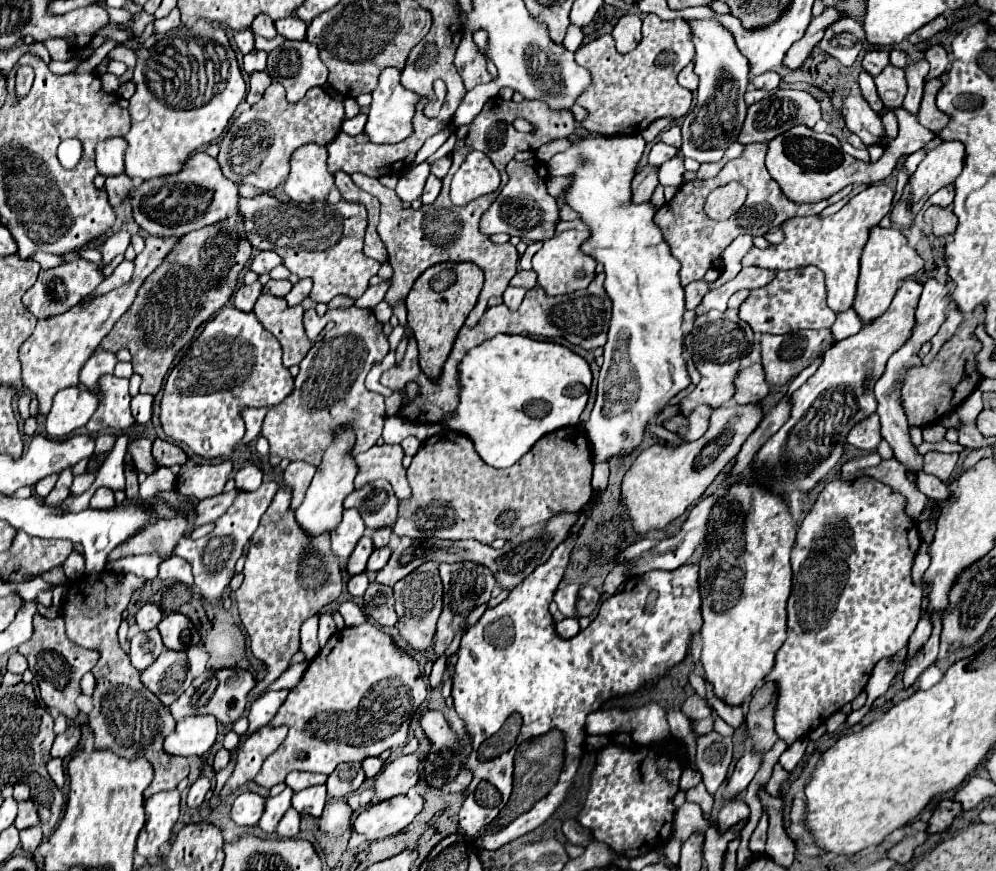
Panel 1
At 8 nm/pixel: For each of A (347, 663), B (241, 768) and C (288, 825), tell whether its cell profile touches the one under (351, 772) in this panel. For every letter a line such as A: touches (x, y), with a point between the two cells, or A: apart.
A: touches (341, 763)
B: apart
C: apart

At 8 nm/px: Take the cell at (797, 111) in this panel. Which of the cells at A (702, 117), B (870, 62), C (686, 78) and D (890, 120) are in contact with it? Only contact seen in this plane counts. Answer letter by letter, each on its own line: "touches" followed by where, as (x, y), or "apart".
A: touches (739, 130)
B: apart
C: apart
D: apart

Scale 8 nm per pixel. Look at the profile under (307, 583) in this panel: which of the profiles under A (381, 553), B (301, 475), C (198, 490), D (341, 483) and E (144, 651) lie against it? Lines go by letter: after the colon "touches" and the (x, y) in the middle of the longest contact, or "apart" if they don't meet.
A: apart
B: touches (291, 495)
C: apart
D: touches (299, 523)
E: apart

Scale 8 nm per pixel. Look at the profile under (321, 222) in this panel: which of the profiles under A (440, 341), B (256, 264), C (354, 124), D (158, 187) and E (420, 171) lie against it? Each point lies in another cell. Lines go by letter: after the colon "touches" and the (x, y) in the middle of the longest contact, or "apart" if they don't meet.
A: apart
B: touches (275, 252)
C: apart
D: touches (237, 205)
E: apart

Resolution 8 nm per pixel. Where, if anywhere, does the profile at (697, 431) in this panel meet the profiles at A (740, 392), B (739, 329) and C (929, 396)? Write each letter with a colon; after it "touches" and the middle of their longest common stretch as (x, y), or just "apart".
A: apart
B: touches (698, 406)
C: apart

